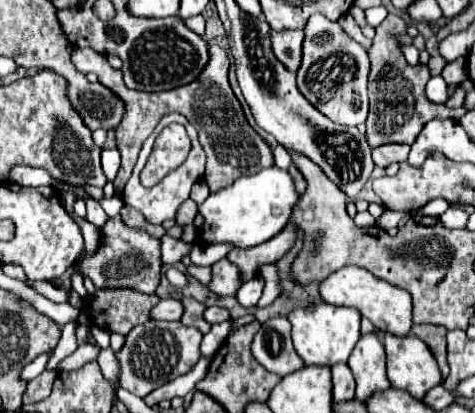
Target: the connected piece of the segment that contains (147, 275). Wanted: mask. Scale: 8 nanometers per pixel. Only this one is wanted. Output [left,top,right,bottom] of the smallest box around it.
[51,216,161,294]

